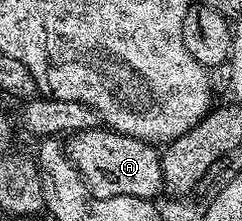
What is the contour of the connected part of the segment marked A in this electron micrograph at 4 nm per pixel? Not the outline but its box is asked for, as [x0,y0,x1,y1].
[65,128,164,200]

